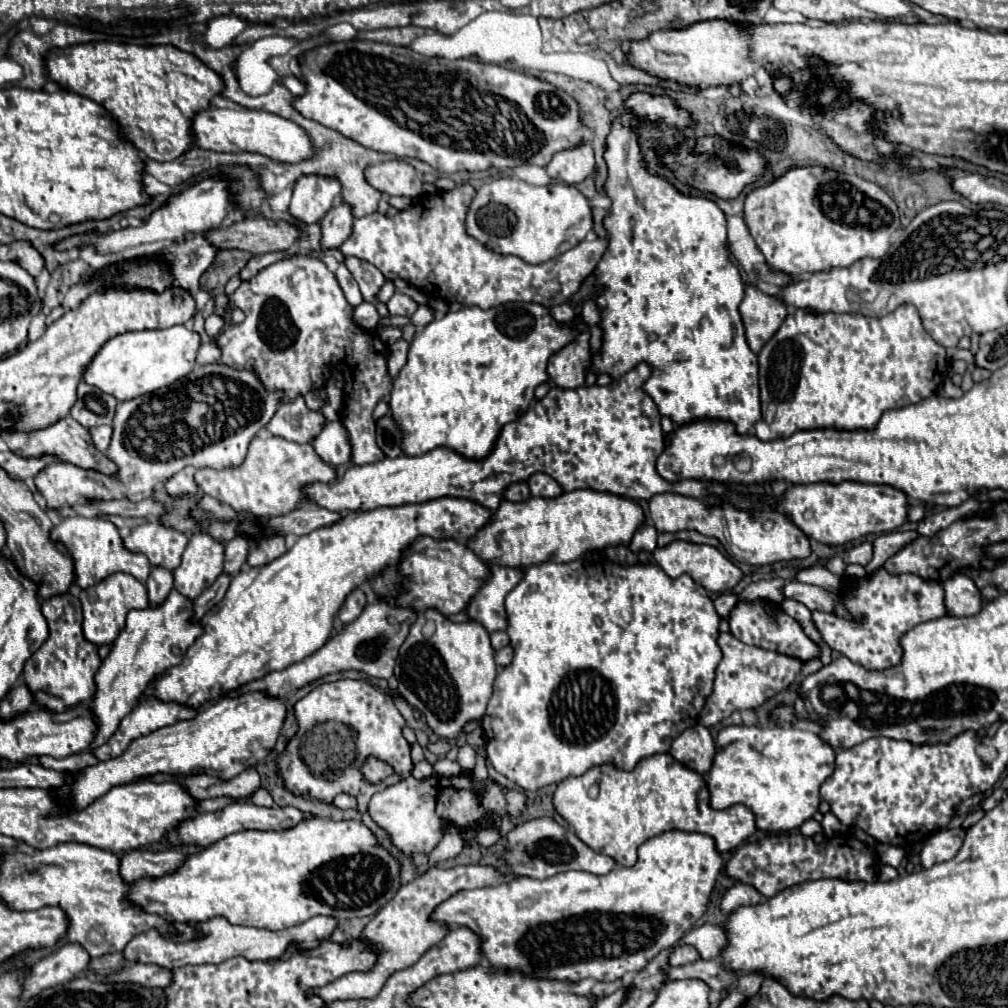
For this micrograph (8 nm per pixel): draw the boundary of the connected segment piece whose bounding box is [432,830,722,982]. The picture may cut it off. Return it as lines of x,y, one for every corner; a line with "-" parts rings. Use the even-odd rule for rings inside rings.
670,830
664,832
660,836
650,838
648,842
644,842
638,848
638,860
634,866
616,866
612,872
604,874
604,876
596,876
590,872
562,872
558,876
546,878
546,880
532,880
532,878
514,878
510,882
492,886
492,888
474,888
474,890
464,890
454,894
452,898
448,898
446,902
442,902
432,918
438,922
444,922
446,926
468,926
470,930
474,930
476,934
482,936
482,954
484,954
484,962
488,960
490,966
494,966
496,970
520,970
530,978
548,978
548,980
572,980
578,982
582,978
596,978
602,982
614,982
618,978
624,978
630,972
640,972
654,956
658,956
658,952
662,952
664,948
674,946
690,928
692,924
706,912
708,900
710,900
710,892
714,888
716,876
720,874
722,868
722,856
716,850
714,838
708,834
698,834
698,832
682,832
682,830

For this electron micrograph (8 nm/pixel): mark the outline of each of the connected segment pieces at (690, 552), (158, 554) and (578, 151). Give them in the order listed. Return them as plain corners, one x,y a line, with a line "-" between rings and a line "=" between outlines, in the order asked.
674,540
662,548
656,548
652,552
652,558
670,578
678,578
680,574
688,574
688,576
692,576
692,580
696,584
704,586
712,594
724,594
724,592
732,590
738,584
738,580
742,578
740,568
736,568
718,548
708,546
708,544
690,544
684,540
=
150,520
130,532
124,538
124,546
132,552
148,556
152,566
164,566
176,570
182,562
182,552
188,544
188,536
174,528
164,526
160,520
=
584,142
578,148
558,152
552,162
546,166
550,178
558,178
566,184
580,184
594,172
594,154
592,146

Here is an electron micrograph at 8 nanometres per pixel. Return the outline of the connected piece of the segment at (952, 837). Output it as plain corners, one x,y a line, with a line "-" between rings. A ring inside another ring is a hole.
948,828
942,832
936,832
934,836
930,836
924,844
924,848
920,850
920,860
924,868
930,868
938,862
946,862
952,860
958,850
962,848
964,842
964,828

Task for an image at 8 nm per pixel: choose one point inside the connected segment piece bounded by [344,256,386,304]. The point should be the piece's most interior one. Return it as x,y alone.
370,279

